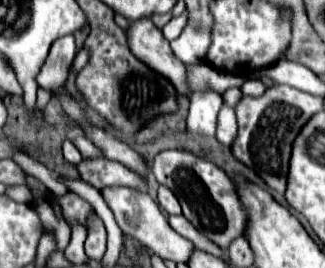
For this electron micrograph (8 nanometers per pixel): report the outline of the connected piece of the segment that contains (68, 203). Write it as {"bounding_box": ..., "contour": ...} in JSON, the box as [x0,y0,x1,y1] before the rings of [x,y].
{"bounding_box":[58,192,92,224],"contour":[[[68,192],[64,198],[58,198],[58,204],[62,206],[64,218],[74,216],[74,218],[78,218],[82,224],[86,222],[88,212],[92,210],[92,206],[90,206],[86,200],[82,200],[78,194],[74,194],[74,192]]]}

